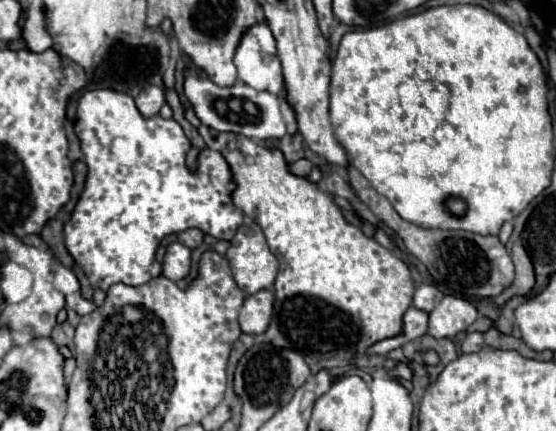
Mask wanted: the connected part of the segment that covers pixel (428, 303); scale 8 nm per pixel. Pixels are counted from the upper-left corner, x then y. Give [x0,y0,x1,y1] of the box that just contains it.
[412,285,442,313]

